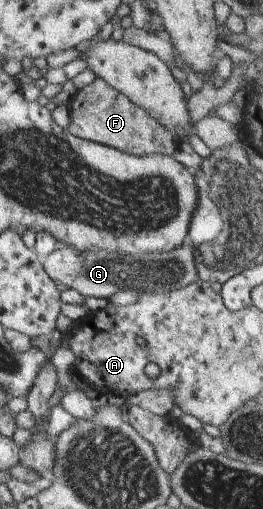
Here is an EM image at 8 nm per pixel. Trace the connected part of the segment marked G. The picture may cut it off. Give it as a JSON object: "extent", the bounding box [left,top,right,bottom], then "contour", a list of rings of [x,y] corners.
{"extent":[42,241,197,302],"contour":[[[188,241],[167,252],[133,256],[98,248],[86,253],[68,247],[48,254],[42,267],[53,282],[75,289],[84,299],[93,296],[105,298],[107,302],[111,294],[120,290],[135,289],[138,294],[163,294],[183,288],[197,278],[192,248]]]}

